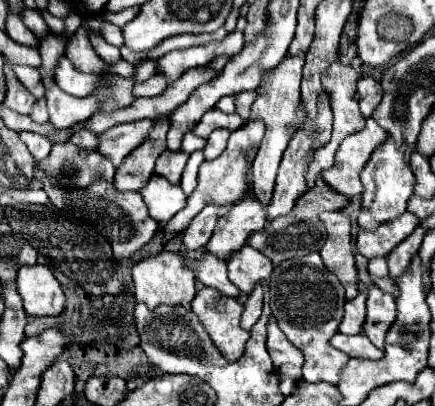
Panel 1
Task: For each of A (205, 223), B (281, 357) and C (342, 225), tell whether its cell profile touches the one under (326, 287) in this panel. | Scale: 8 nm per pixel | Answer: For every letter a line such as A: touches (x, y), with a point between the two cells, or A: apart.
A: apart
B: touches (292, 343)
C: touches (333, 274)

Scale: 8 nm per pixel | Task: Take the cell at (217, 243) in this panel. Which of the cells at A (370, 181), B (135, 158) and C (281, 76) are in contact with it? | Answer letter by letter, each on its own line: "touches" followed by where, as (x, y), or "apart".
A: apart
B: apart
C: touches (259, 199)

